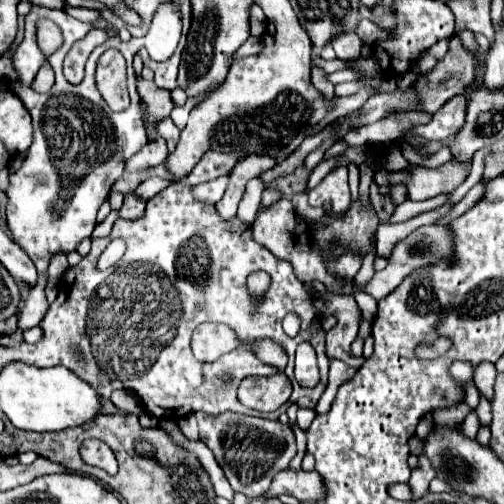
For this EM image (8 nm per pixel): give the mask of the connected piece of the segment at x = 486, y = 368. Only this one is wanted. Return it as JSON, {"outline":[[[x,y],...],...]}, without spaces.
{"outline":[[[482,361],[476,365],[476,387],[480,389],[480,393],[486,399],[492,399],[492,385],[494,385],[494,377],[496,377],[496,365],[490,361]]]}

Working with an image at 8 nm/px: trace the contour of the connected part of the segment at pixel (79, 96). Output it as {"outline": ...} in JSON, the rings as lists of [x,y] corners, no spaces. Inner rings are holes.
{"outline":[[[32,5],[28,19],[26,19],[26,35],[24,41],[18,45],[16,53],[12,55],[12,65],[16,71],[16,79],[8,79],[8,87],[20,97],[20,101],[26,105],[26,109],[32,115],[32,123],[34,123],[34,141],[30,145],[30,149],[24,155],[18,155],[16,159],[12,159],[10,163],[10,187],[6,191],[8,195],[8,207],[6,207],[6,217],[8,217],[8,227],[12,231],[14,241],[30,255],[30,259],[34,261],[38,273],[46,273],[48,269],[48,261],[54,253],[58,251],[74,251],[76,245],[84,239],[92,235],[92,229],[96,225],[96,213],[102,205],[102,201],[106,199],[106,195],[110,193],[114,181],[124,173],[124,165],[126,159],[132,157],[134,153],[138,153],[146,143],[146,129],[142,125],[142,117],[140,117],[140,95],[136,91],[136,77],[134,77],[134,69],[132,69],[132,59],[136,55],[136,51],[142,47],[142,39],[130,39],[128,43],[122,43],[118,37],[116,41],[106,41],[104,45],[96,47],[88,59],[88,75],[84,77],[82,83],[72,85],[64,79],[62,75],[62,61],[66,57],[66,53],[70,51],[70,47],[76,43],[76,39],[82,39],[88,31],[90,31],[90,23],[82,23],[74,17],[70,17],[64,9],[48,9],[48,7],[40,7],[40,5]],[[38,19],[50,19],[54,21],[60,29],[62,35],[66,37],[62,47],[52,53],[50,57],[44,57],[44,53],[38,47],[36,41],[36,21]],[[106,49],[118,49],[128,63],[128,89],[130,89],[130,107],[126,109],[126,115],[116,115],[106,101],[102,99],[100,91],[96,89],[94,83],[94,69],[96,69],[96,61],[98,57],[106,51]],[[44,61],[48,61],[56,73],[56,83],[52,87],[50,93],[36,93],[32,89],[32,81],[38,73],[38,69],[44,65]]]}

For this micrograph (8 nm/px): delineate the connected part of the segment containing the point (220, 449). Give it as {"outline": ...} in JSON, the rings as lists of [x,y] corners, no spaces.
{"outline":[[[196,413],[200,439],[214,451],[216,461],[222,469],[226,469],[226,479],[230,481],[236,493],[244,493],[246,497],[266,495],[272,477],[284,471],[296,455],[296,439],[290,425],[282,425],[280,421],[268,421],[260,417],[240,415],[240,413]]]}

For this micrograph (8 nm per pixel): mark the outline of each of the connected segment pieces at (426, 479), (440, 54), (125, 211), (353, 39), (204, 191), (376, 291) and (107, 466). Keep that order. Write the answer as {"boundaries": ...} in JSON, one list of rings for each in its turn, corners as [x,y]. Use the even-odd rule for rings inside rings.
{"boundaries":[[[[420,455],[420,457],[418,457],[418,467],[412,469],[412,477],[410,477],[410,481],[408,481],[410,487],[412,487],[412,493],[414,493],[412,499],[422,497],[422,493],[428,491],[428,483],[430,483],[434,477],[436,477],[436,473],[434,473],[432,467],[426,463],[424,455]]],[[[450,37],[438,41],[431,48],[421,53],[421,58],[432,55],[437,60],[442,59],[448,51],[449,40]]],[[[130,191],[124,197],[120,217],[140,217],[140,213],[144,213],[144,209],[146,209],[146,201],[140,199],[140,195],[136,195],[134,191]]],[[[344,33],[332,41],[332,47],[340,59],[358,59],[362,55],[364,43],[356,33]]],[[[218,177],[214,181],[208,181],[204,185],[196,185],[192,187],[192,195],[200,201],[208,201],[208,203],[218,203],[226,191],[226,183],[228,183],[228,177]]],[[[422,225],[422,227],[418,227],[416,231],[412,231],[406,239],[402,239],[392,249],[386,269],[374,273],[374,277],[366,285],[366,291],[376,301],[380,301],[390,291],[394,291],[400,285],[400,281],[404,281],[404,277],[408,277],[408,273],[414,273],[416,269],[422,269],[424,265],[432,265],[432,261],[440,261],[440,257],[444,257],[444,253],[448,253],[448,249],[452,249],[452,233],[448,233],[448,225]]],[[[88,439],[80,445],[80,455],[88,465],[96,465],[100,469],[104,469],[108,475],[116,475],[118,473],[118,461],[116,455],[112,453],[112,449],[108,449],[108,445],[104,445],[102,441],[96,439]]]]}

